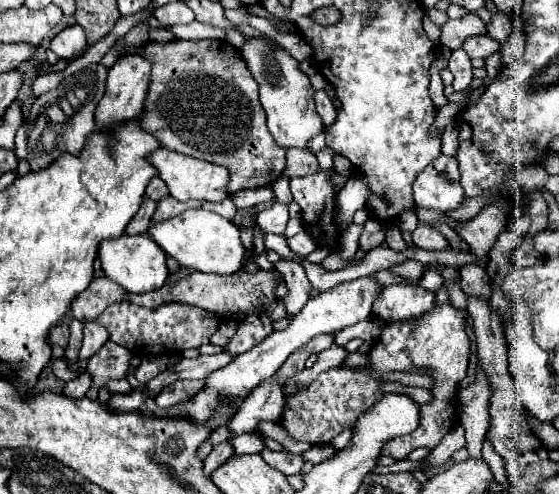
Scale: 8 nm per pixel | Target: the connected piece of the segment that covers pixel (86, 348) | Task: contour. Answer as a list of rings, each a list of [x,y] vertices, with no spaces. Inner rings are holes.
[[[86,321],[86,335],[80,347],[80,355],[78,361],[86,361],[88,357],[92,357],[104,343],[108,341],[108,333],[102,325],[98,325],[96,321]]]

